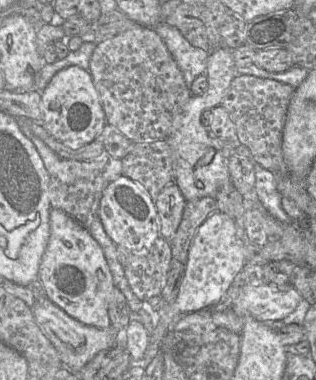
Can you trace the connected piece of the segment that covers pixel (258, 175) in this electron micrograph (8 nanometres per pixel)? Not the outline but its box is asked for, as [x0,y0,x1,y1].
[255,163,292,224]

